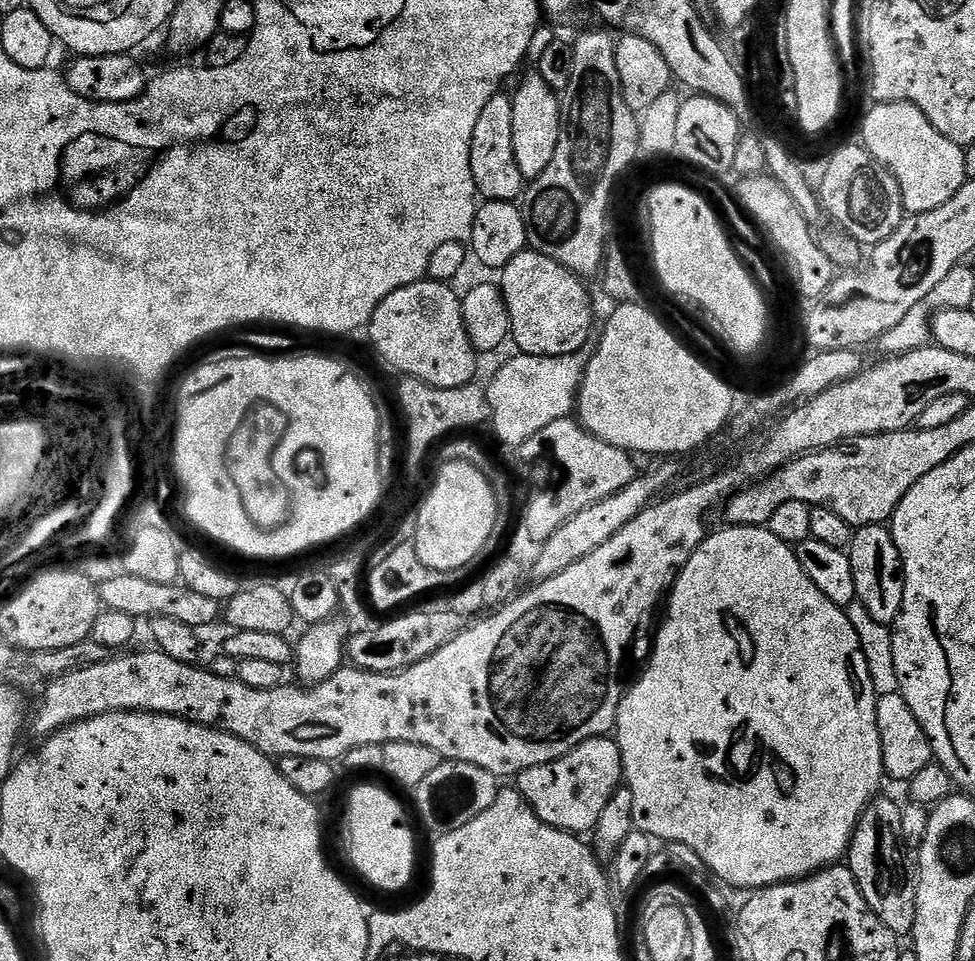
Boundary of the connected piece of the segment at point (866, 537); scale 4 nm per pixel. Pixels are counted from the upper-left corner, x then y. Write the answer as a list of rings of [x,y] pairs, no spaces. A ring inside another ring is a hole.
[[[867,524],[864,528],[855,529],[852,546],[850,549],[852,565],[854,566],[854,586],[856,587],[856,599],[874,618],[874,622],[895,625],[896,615],[902,610],[902,598],[904,597],[904,567],[900,565],[900,555],[896,549],[896,543],[891,531],[879,524]]]

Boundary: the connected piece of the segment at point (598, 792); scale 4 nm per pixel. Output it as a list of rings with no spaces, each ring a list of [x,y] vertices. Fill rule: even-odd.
[[[595,736],[582,742],[574,750],[570,750],[554,762],[527,768],[521,772],[518,777],[518,790],[530,807],[536,811],[537,818],[549,824],[551,828],[561,828],[564,832],[573,834],[585,834],[584,832],[591,833],[595,829],[602,810],[606,810],[606,802],[610,802],[612,795],[622,787],[623,780],[624,763],[620,745],[608,736]]]

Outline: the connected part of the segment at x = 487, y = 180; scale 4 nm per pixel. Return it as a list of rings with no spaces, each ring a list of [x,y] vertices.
[[[498,94],[490,98],[490,102],[486,102],[482,115],[478,117],[478,126],[474,126],[474,138],[470,146],[470,166],[477,193],[484,200],[516,202],[521,199],[526,181],[522,170],[518,170],[518,162],[514,158],[514,106],[511,95]]]

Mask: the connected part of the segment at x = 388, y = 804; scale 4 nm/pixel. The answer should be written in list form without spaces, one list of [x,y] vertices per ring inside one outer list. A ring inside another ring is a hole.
[[[364,784],[348,796],[348,856],[356,867],[356,872],[368,884],[381,888],[384,892],[400,892],[412,880],[416,868],[416,836],[408,825],[404,808],[384,788]]]

